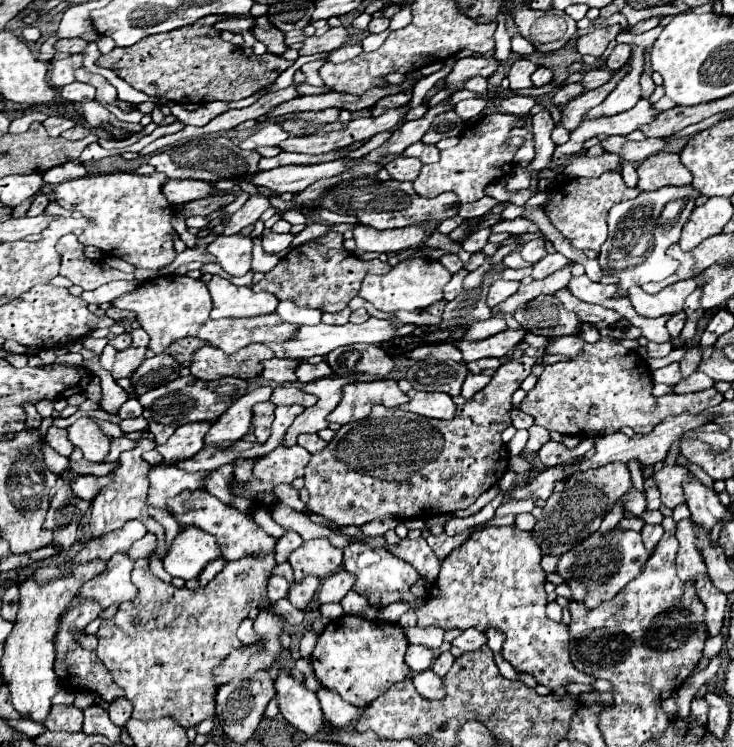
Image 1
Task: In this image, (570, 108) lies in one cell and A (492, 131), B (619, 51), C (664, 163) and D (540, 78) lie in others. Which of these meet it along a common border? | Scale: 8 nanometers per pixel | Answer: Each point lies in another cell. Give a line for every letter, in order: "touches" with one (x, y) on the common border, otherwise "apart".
A: apart
B: touches (621, 67)
C: apart
D: apart

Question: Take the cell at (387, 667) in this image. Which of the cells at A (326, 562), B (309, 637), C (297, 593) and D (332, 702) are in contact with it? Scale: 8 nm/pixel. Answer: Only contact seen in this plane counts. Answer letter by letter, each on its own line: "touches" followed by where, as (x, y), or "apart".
A: apart
B: touches (313, 647)
C: apart
D: touches (341, 697)

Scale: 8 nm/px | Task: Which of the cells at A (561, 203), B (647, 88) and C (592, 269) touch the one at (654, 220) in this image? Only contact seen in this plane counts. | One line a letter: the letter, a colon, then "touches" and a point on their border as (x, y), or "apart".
A: touches (608, 214)
B: apart
C: touches (600, 267)

